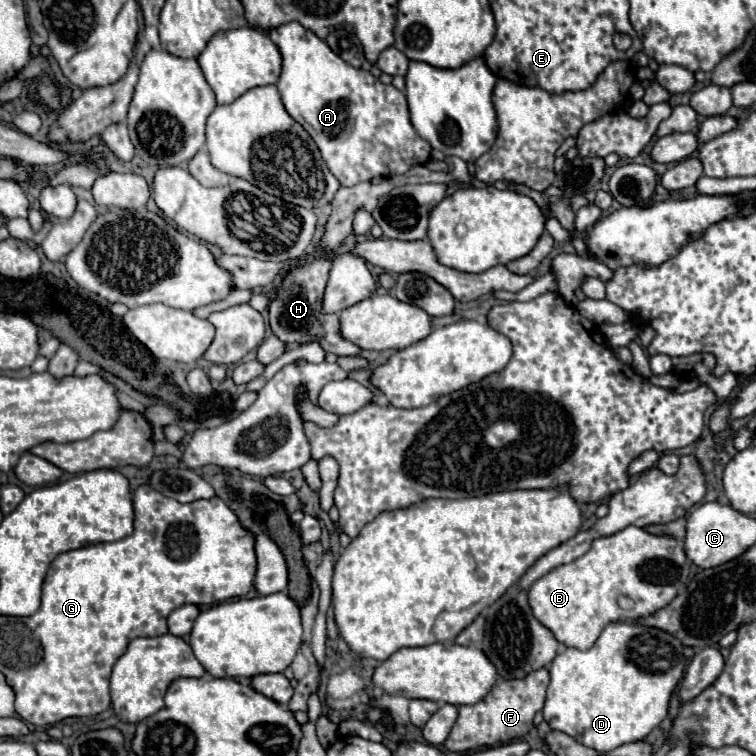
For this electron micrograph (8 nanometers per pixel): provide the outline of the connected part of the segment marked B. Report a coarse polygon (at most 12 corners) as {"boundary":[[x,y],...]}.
{"boundary":[[638,526],[596,538],[528,590],[560,644],[668,606],[682,544]]}

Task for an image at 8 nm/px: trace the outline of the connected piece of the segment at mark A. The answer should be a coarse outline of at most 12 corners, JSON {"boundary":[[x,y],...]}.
{"boundary":[[300,22],[276,86],[342,186],[430,160],[404,92]]}

